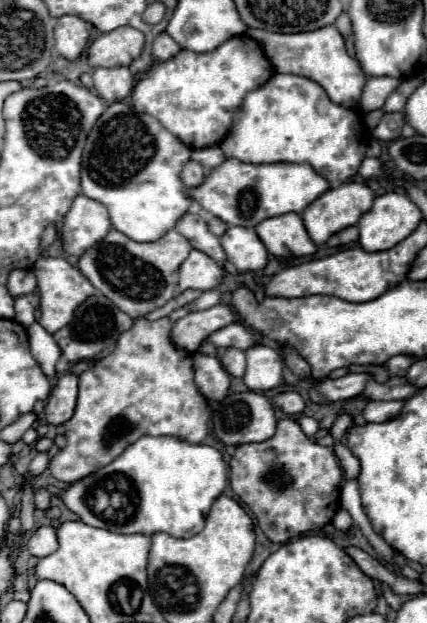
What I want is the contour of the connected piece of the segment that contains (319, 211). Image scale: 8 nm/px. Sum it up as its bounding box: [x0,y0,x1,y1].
[302,182,374,244]

